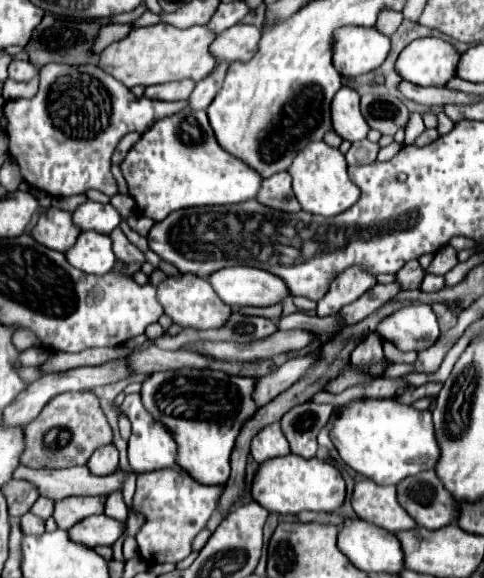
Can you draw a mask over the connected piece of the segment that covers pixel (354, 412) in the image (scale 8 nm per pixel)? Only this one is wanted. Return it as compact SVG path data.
M354 400L334 422L330 430L340 458L358 474L374 480L376 484L400 484L412 474L434 470L440 460L440 446L434 436L432 414L418 412L412 406L402 406L396 400Z

